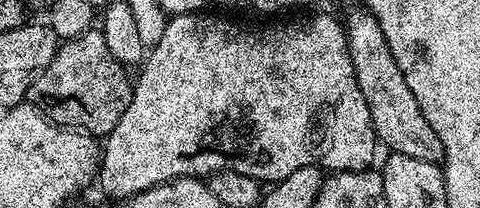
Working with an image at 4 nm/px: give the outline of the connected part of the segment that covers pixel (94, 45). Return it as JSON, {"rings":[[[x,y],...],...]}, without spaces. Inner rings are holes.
{"rings":[[[102,30],[86,31],[81,37],[60,42],[53,61],[31,82],[26,102],[40,108],[44,115],[61,127],[73,127],[89,135],[105,137],[129,109],[133,90],[128,68],[109,53]]]}

